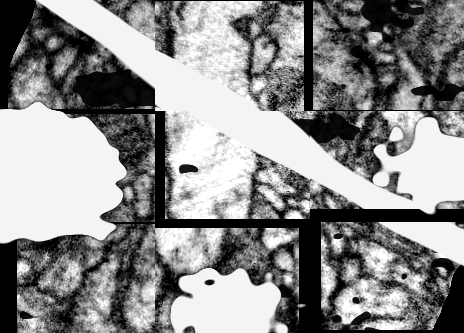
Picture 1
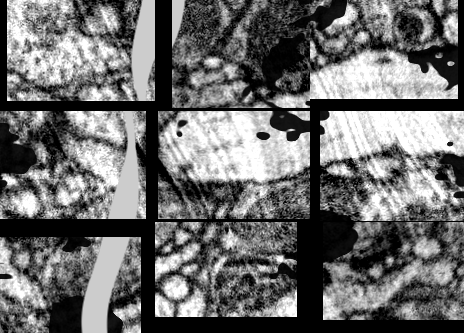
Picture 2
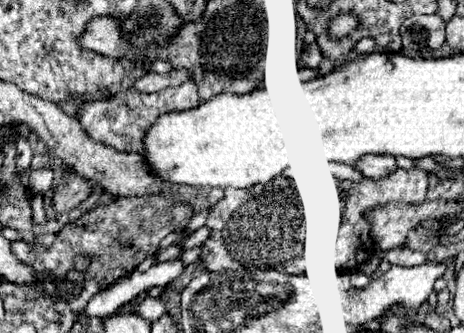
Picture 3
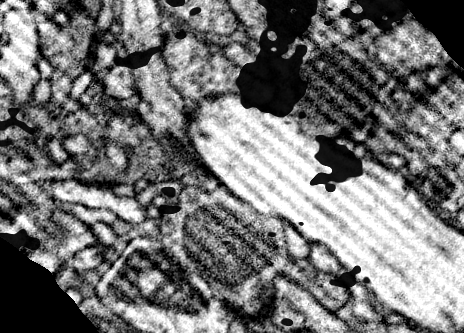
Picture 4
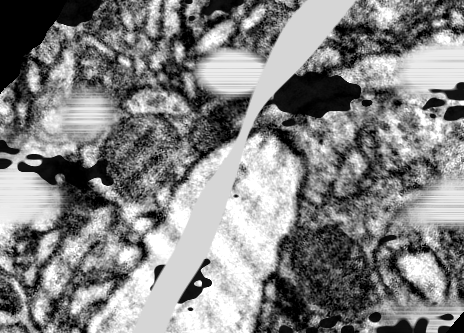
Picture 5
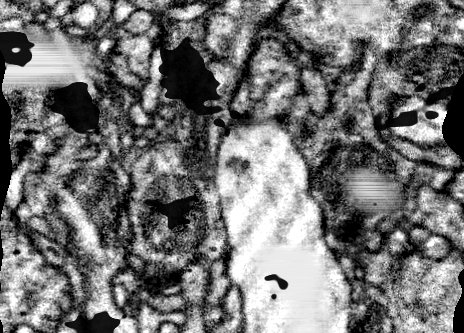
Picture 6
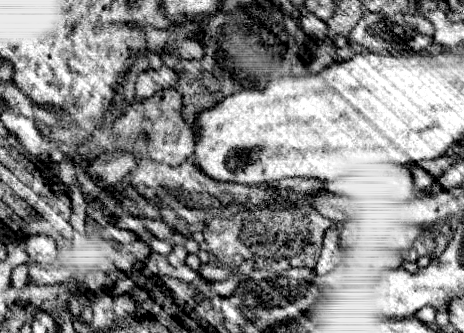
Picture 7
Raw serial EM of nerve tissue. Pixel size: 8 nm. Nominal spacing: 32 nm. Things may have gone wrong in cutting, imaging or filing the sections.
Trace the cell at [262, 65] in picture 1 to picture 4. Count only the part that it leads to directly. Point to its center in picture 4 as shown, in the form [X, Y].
[321, 260]

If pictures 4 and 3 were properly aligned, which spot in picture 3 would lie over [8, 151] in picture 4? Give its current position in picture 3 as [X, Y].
[40, 314]

